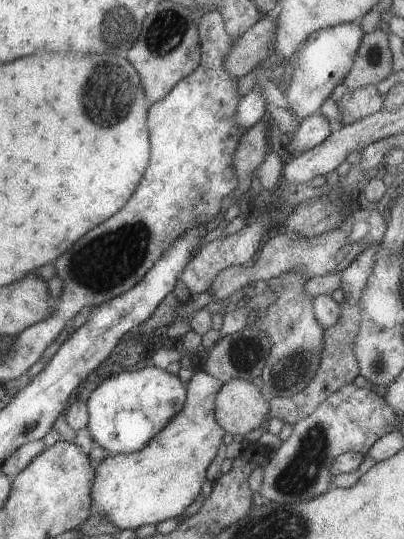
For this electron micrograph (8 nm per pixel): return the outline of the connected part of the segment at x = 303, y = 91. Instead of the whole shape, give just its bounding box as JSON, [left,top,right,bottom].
[286,21,363,120]

